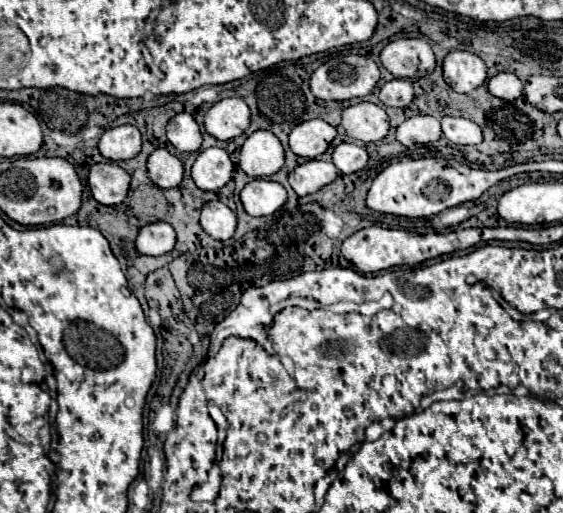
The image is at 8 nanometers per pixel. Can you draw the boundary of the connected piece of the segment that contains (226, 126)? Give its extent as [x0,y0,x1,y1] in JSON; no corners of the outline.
[204,97,250,141]

